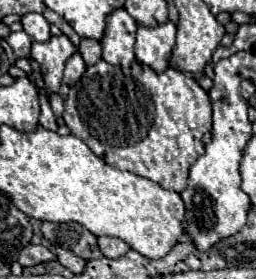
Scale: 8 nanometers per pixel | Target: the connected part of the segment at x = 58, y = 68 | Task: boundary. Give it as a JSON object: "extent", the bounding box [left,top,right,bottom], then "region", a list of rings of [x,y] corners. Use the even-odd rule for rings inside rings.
{"extent":[32,34,76,92],"region":[[[64,34],[52,36],[46,42],[32,44],[32,56],[34,60],[40,62],[42,74],[44,74],[44,80],[50,92],[58,92],[58,86],[62,84],[64,64],[74,52],[76,52],[76,46]]]}

